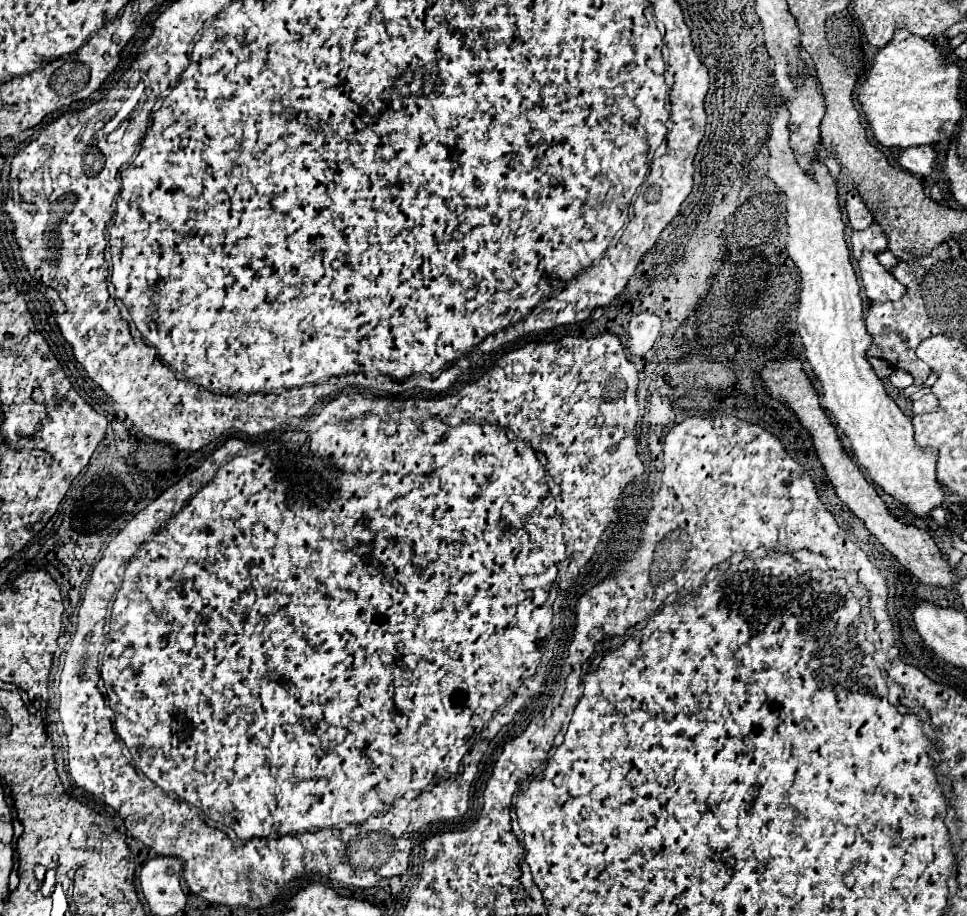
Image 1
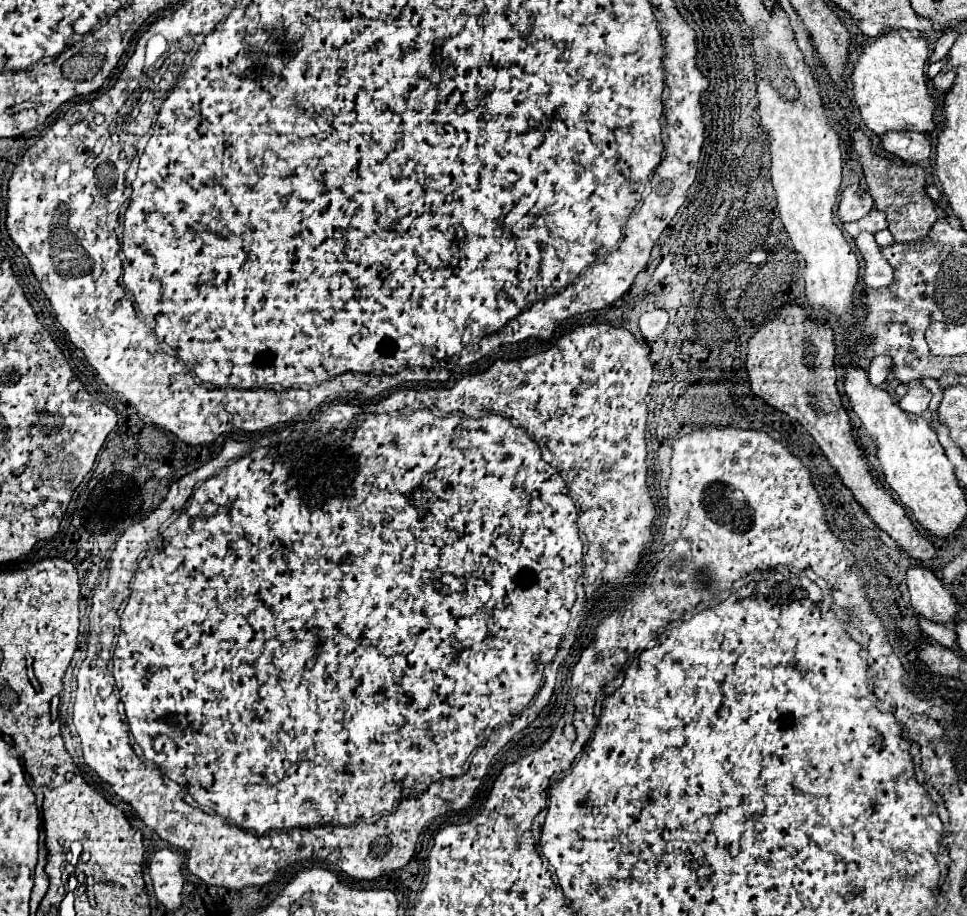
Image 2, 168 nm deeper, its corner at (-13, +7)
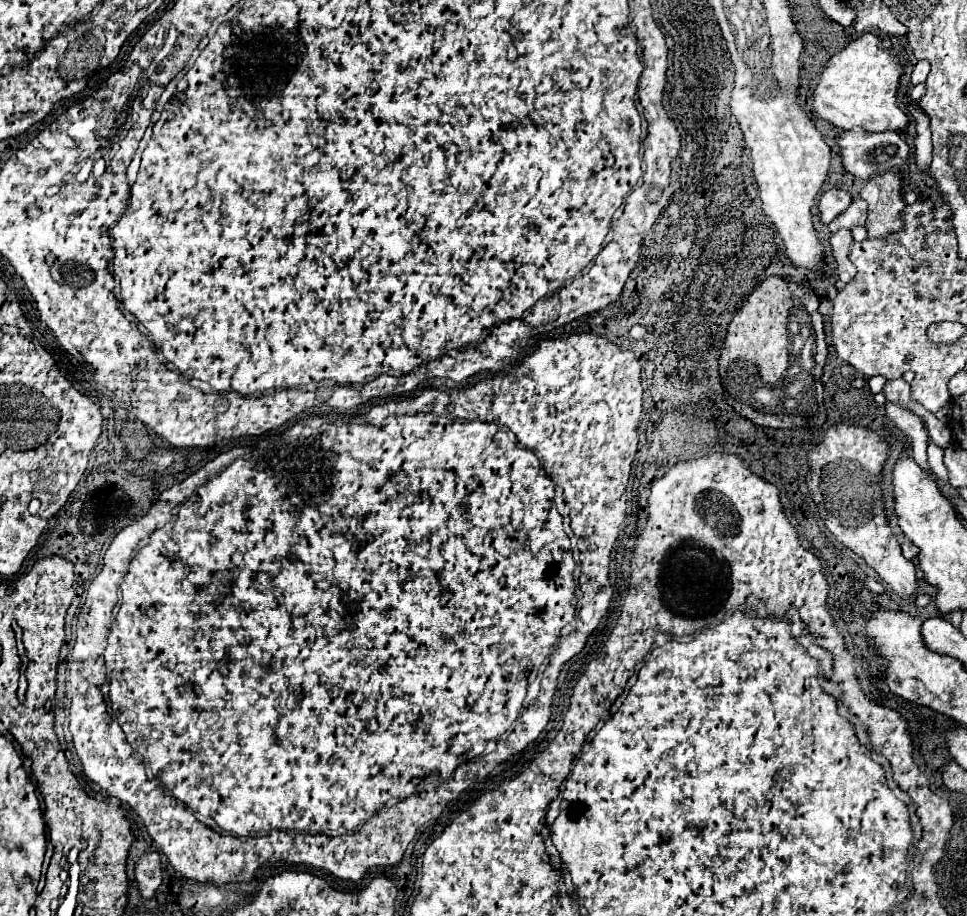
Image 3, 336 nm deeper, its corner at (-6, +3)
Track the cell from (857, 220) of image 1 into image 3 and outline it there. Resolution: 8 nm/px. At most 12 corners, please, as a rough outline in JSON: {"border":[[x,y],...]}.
{"border":[[844,189],[820,197],[822,223],[832,223],[852,203]]}

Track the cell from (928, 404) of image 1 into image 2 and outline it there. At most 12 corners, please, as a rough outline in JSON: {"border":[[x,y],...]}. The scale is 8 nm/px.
{"border":[[909,387],[899,405],[907,413],[925,413],[931,391]]}

